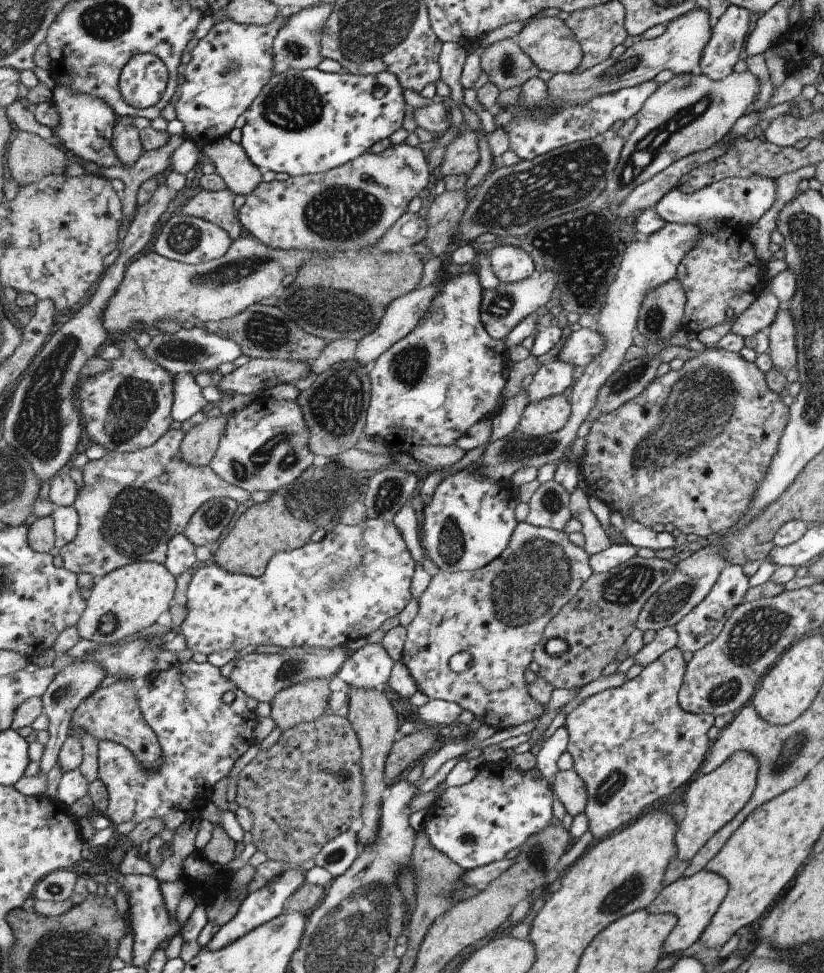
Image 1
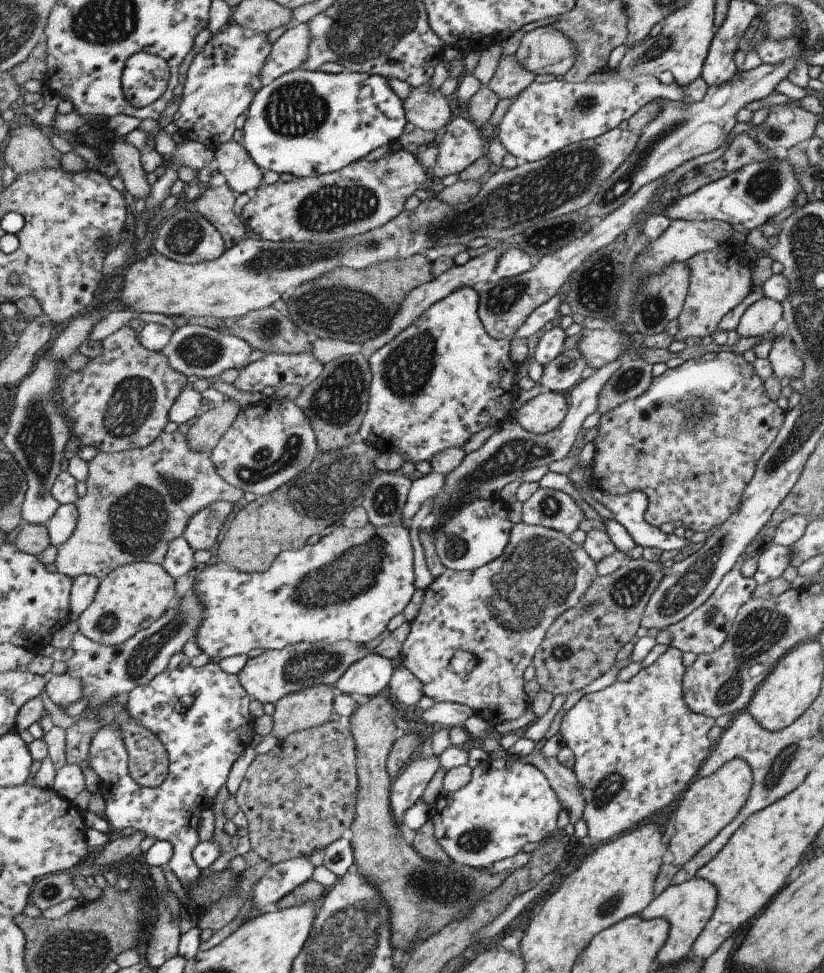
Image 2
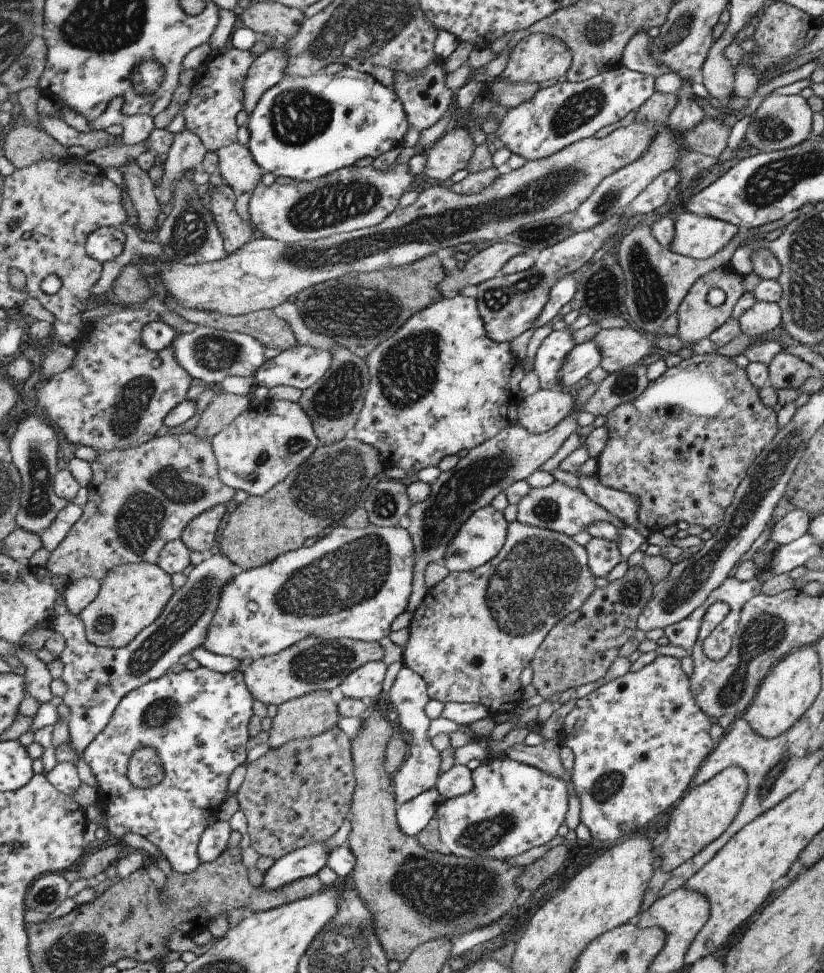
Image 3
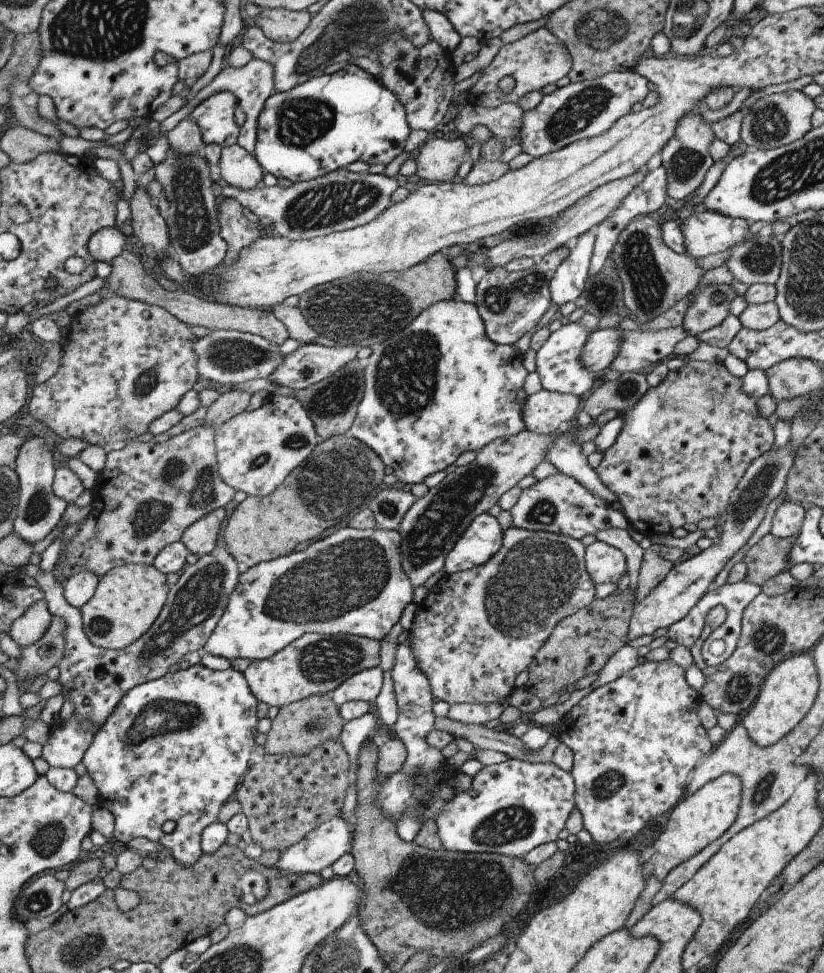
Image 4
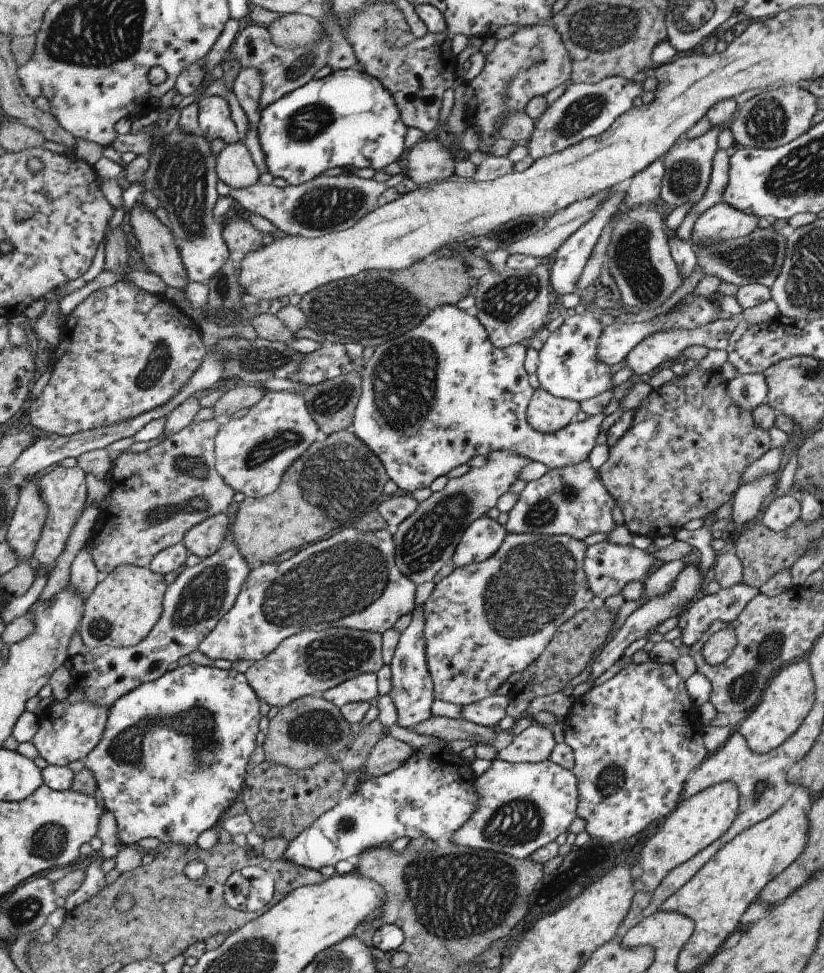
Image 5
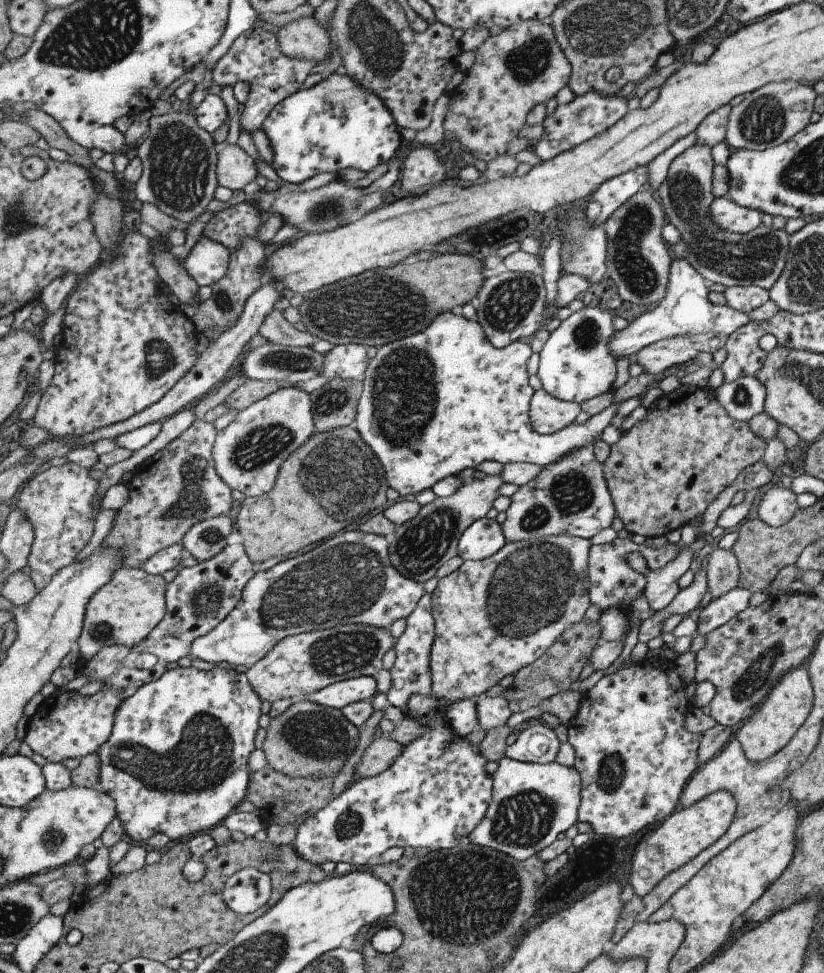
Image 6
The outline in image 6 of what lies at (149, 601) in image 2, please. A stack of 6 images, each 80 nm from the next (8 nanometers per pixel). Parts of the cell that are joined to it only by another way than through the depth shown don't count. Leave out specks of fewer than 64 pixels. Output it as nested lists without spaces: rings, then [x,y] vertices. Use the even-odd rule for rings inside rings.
[[[121,565],[111,580],[97,591],[87,607],[86,623],[78,640],[78,653],[87,662],[105,647],[121,645],[137,646],[162,622],[167,614],[166,592],[169,583],[164,575],[152,575],[145,569]]]

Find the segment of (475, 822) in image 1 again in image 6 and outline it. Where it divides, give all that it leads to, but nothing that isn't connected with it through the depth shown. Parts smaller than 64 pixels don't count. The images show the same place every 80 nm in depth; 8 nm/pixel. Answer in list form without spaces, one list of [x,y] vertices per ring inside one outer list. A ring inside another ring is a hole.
[[[509,757],[497,761],[497,770],[491,775],[495,778],[494,795],[486,817],[479,823],[466,839],[473,844],[489,847],[493,850],[508,854],[520,861],[526,861],[535,856],[541,848],[549,846],[559,832],[565,832],[578,814],[579,804],[579,773],[573,767],[559,765],[553,761],[539,763],[519,762]]]

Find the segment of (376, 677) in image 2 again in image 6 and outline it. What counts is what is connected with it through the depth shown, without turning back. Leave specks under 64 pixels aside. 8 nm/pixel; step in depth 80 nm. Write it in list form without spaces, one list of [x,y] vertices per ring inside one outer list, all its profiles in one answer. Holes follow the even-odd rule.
[[[362,676],[329,685],[305,698],[329,708],[343,710],[359,701],[371,701],[377,694],[377,680],[373,676]]]

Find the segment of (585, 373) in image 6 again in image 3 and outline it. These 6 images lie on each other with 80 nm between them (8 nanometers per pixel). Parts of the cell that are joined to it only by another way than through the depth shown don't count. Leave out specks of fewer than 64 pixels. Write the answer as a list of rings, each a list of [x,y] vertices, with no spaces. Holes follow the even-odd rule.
[[[565,329],[551,331],[539,345],[533,372],[538,376],[541,389],[562,388],[558,386],[558,380],[561,379],[559,370],[563,368],[569,352],[575,347],[571,333]]]

